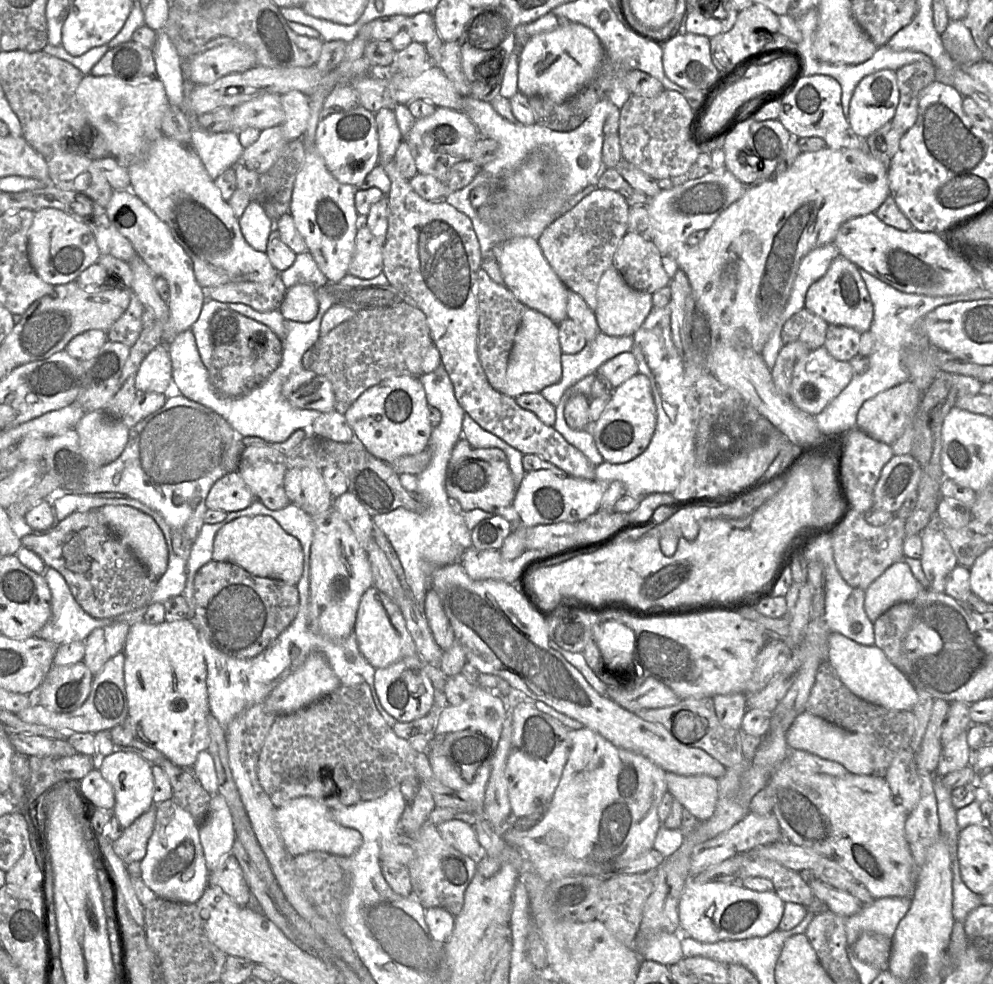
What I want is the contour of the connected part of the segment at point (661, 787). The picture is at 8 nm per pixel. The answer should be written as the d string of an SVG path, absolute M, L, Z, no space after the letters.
M582 727L570 730L570 751L551 802L531 828L509 830L504 839L517 845L533 864L538 874L553 887L553 879L571 875L593 875L609 878L619 873L630 861L653 849L656 834L662 825L658 807L666 792L666 771L648 758L619 748L599 733Z

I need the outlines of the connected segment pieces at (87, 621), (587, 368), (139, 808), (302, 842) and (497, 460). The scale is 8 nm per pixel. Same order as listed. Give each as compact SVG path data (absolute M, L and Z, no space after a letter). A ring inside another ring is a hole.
M46 566L44 579L51 592L51 616L43 628L34 636L41 638L57 645L74 641L85 641L88 635L96 628L110 625L114 621L122 621L129 626L144 620L147 607L143 607L131 612L119 615L115 619L97 619L89 615L74 599L64 578L54 569Z
M599 333L597 337L588 342L585 348L578 354L562 354L561 365L562 365L562 377L561 380L544 388L540 393L548 400L553 406L557 407L560 403L565 392L577 384L579 381L584 379L589 375L596 374L598 369L607 361L614 358L615 356L629 352L632 350L634 343L633 336L622 336L622 337L612 337L604 333Z
M116 751L111 755L95 757L95 768L113 788L115 804L112 815L126 828L153 806L154 778L152 765L138 754L130 751Z
M309 796L295 798L276 808L275 821L284 846L291 856L308 852L324 852L349 857L363 842L359 831L338 824L325 804Z
M461 438L455 445L447 467L445 488L460 511L481 509L506 518L514 526L520 516L513 506L517 487L506 454L497 448L478 449Z

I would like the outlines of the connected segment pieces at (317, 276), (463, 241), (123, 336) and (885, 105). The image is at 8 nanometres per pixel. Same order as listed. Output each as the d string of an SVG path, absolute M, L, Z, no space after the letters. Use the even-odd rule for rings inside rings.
M308 251L297 254L294 263L280 272L280 275L287 289L297 284L308 284L320 288L328 283L327 277Z
M394 159L381 166L383 167L391 182L390 190L388 193L388 229L385 236L385 242L383 244L383 272L386 275L389 284L391 284L400 292L403 300L424 313L427 319L433 344L440 351L442 365L445 367L445 370L453 384L455 396L460 406L463 408L465 413L468 414L475 422L477 422L484 430L496 435L507 444L520 451L523 455L537 455L543 460L550 462L561 470L565 471L570 477L585 480L595 480L595 470L597 466L593 465L580 450L568 443L566 439L557 430L555 430L553 426L551 427L545 425L533 412L520 407L515 399L496 391L488 381L478 356L479 315L477 271L481 266L481 251L479 247L479 239L471 220L465 214L453 208L443 200L429 201L420 197L413 190L409 179L405 178L401 174Z
M120 278L120 283L109 283L121 286L122 290L129 293L129 305L121 317L114 322L107 332L107 337L112 342L123 343L129 347L133 346L143 330L142 315L145 311L136 294L125 285Z
M883 69L864 77L854 89L848 121L861 138L891 121L899 103L899 87L894 70Z

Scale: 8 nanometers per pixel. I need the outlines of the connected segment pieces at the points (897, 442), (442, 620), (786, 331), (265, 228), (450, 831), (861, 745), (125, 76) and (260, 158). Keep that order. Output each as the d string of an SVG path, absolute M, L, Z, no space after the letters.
M907 380L878 393L866 400L860 407L857 414L856 427L873 438L889 444L894 454L911 454L914 439L913 415L922 400L919 394L927 392L928 389L922 391L914 381Z
M432 588L426 593L424 611L436 643L443 652L448 650L456 641L455 634L440 597Z
M803 308L784 323L782 340L784 344L800 341L815 350L824 345L828 327L823 318Z
M251 200L239 218L241 232L246 242L255 250L266 252L268 237L275 220L269 218L261 202Z
M452 819L437 826L446 843L464 855L473 858L478 864L485 850L478 842L476 831L467 822Z
M807 710L800 713L792 722L786 733L786 742L790 749L804 750L838 762L851 774L876 774L869 750L869 740L866 735L847 731Z
M132 40L110 48L90 71L93 76L114 76L127 81L157 78L151 49Z
M281 125L262 130L259 138L249 147L244 148L240 157L248 169L262 175L275 163L287 144Z

